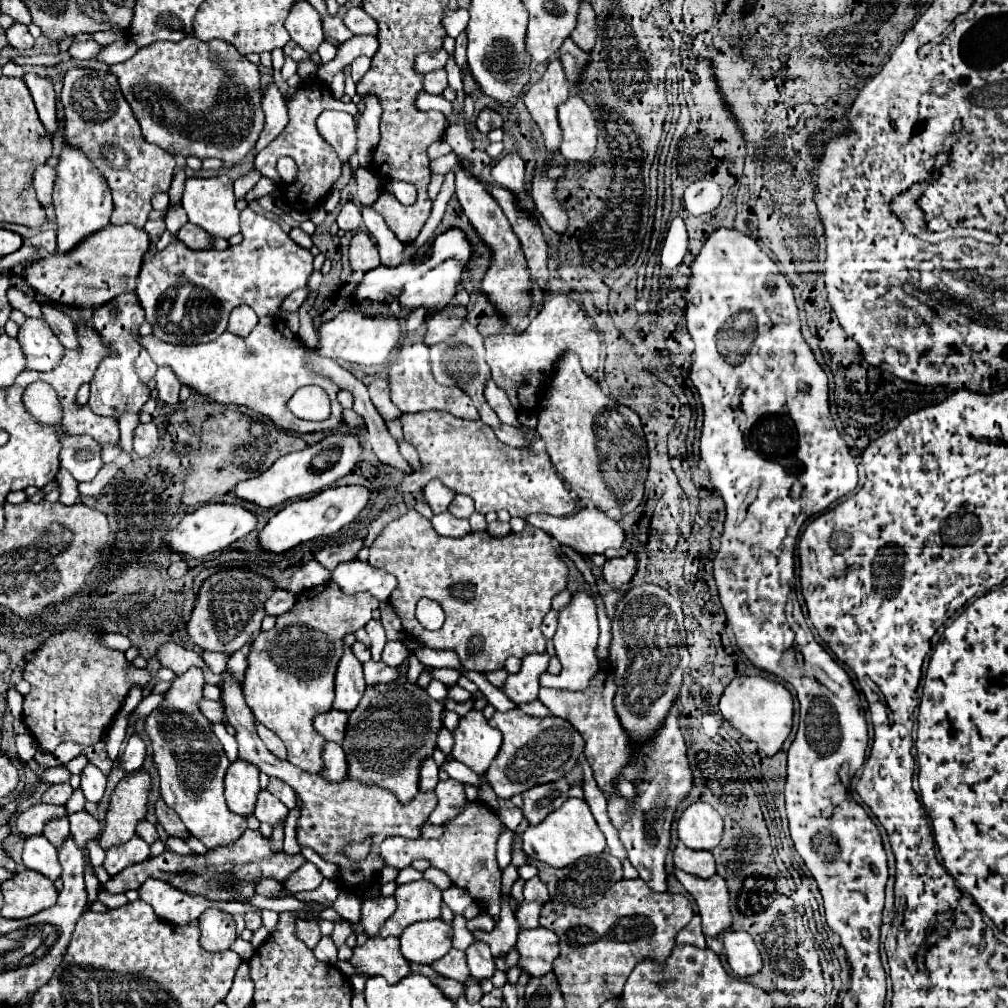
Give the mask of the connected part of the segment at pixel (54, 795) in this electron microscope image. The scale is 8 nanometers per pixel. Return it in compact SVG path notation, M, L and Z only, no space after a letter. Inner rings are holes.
M57 783L51 785L45 793L43 793L43 803L53 803L53 805L65 805L67 799L71 797L73 787L69 783Z

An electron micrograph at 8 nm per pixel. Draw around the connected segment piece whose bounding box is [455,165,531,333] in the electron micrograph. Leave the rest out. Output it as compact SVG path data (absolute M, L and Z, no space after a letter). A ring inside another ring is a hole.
M461 165L457 167L457 173L455 173L455 187L457 187L457 199L459 199L465 215L469 217L471 225L477 229L481 239L493 249L493 263L491 263L487 275L483 277L481 291L485 295L489 295L491 303L499 309L499 313L509 319L507 327L515 333L521 333L529 325L529 321L525 321L525 317L531 311L531 295L529 295L531 283L529 283L529 271L527 271L527 261L525 261L521 243L519 243L517 235L513 233L505 213L497 205L497 201L485 191L483 183L475 175L465 171Z

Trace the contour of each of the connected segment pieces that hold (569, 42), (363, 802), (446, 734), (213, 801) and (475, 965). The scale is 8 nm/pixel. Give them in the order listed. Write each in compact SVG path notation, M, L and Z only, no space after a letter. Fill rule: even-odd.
M565 39L561 49L559 49L559 59L563 63L567 79L571 83L575 83L575 81L579 81L581 69L589 61L589 55L583 49L577 49L577 45L573 45L573 39Z
M225 669L221 673L223 681L219 683L221 689L221 697L225 703L225 715L227 721L235 727L237 731L237 743L239 743L239 757L257 765L261 769L261 773L273 775L283 779L285 783L289 783L295 793L301 797L303 801L303 809L301 809L301 817L297 823L297 841L299 845L307 845L311 849L315 849L325 861L337 863L341 867L341 875L339 881L353 893L357 895L361 889L369 887L371 883L377 881L379 871L383 869L381 857L379 857L379 845L385 837L393 837L393 835L401 835L401 837L409 837L409 839L417 839L419 837L419 827L427 821L427 817L431 815L431 811L437 805L437 797L433 791L427 793L417 793L417 797L413 797L411 803L407 805L399 805L397 799L377 787L377 785L361 785L357 781L349 781L343 779L339 783L329 783L323 777L319 777L317 773L305 773L301 769L297 769L295 765L291 765L289 761L279 761L277 757L273 757L269 753L269 749L263 745L263 741L259 739L257 731L255 731L255 717L251 713L251 709L247 707L243 693L241 693L241 685L239 681ZM365 837L373 837L373 847L369 857L363 863L353 863L347 857L341 855L343 845L347 845L349 841L361 841Z
M441 725L441 729L439 729L439 735L437 735L437 747L448 755L446 757L446 761L452 760L451 747L453 747L453 735L451 735L451 731L445 727L445 725Z
M191 667L183 675L177 675L163 693L161 705L145 719L145 731L151 739L163 801L179 815L185 827L205 843L205 847L215 849L239 839L247 829L247 823L241 815L229 813L229 807L225 805L223 777L229 759L211 729L213 723L199 709L203 685L203 671L199 667Z
M483 941L471 943L471 945L465 949L465 955L467 955L469 971L471 971L471 975L473 975L477 981L493 975L495 963L493 963L493 955L491 955L491 949L489 949L487 943L483 943Z

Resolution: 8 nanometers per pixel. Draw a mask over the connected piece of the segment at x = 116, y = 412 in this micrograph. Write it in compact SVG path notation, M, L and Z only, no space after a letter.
M125 293L121 297L115 297L113 301L93 311L93 329L99 333L103 345L115 351L115 355L105 355L105 359L97 367L97 373L91 381L89 407L93 409L93 413L105 415L105 417L119 417L121 413L139 413L141 407L149 401L151 389L145 383L141 383L141 379L135 373L135 359L141 351L137 337L139 337L139 325L143 323L143 319L145 319L145 313L135 293Z

